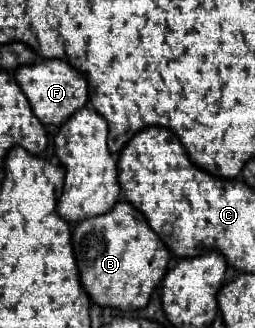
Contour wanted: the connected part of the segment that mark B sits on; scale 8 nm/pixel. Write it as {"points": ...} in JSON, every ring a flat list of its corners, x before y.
{"points":[[127,200,117,202,107,214,85,218,75,224,73,248,81,284,87,294,97,304,119,310,147,306,153,288,163,280,171,262,167,246,163,246,159,236,147,226,143,214]]}

